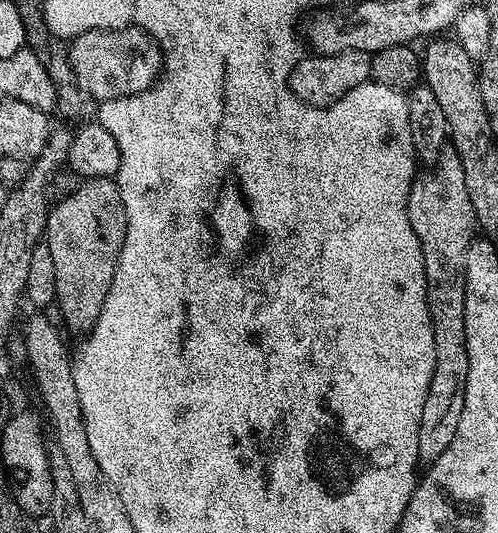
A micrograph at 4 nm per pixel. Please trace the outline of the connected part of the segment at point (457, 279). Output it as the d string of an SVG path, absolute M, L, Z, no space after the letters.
M443 150L429 169L431 172L419 171L414 177L414 184L408 194L408 222L420 238L420 246L424 254L424 274L426 275L426 297L428 298L428 314L432 318L432 338L436 342L436 366L432 370L432 382L428 382L428 398L424 398L424 411L420 413L420 434L418 435L418 459L423 465L433 464L448 446L452 446L452 438L456 438L456 426L460 426L460 414L464 414L464 386L468 382L468 346L464 334L464 298L466 297L466 267L464 258L468 254L468 246L476 238L476 221L473 204L469 201L468 187L464 186L464 166L460 166L460 158L452 150Z

